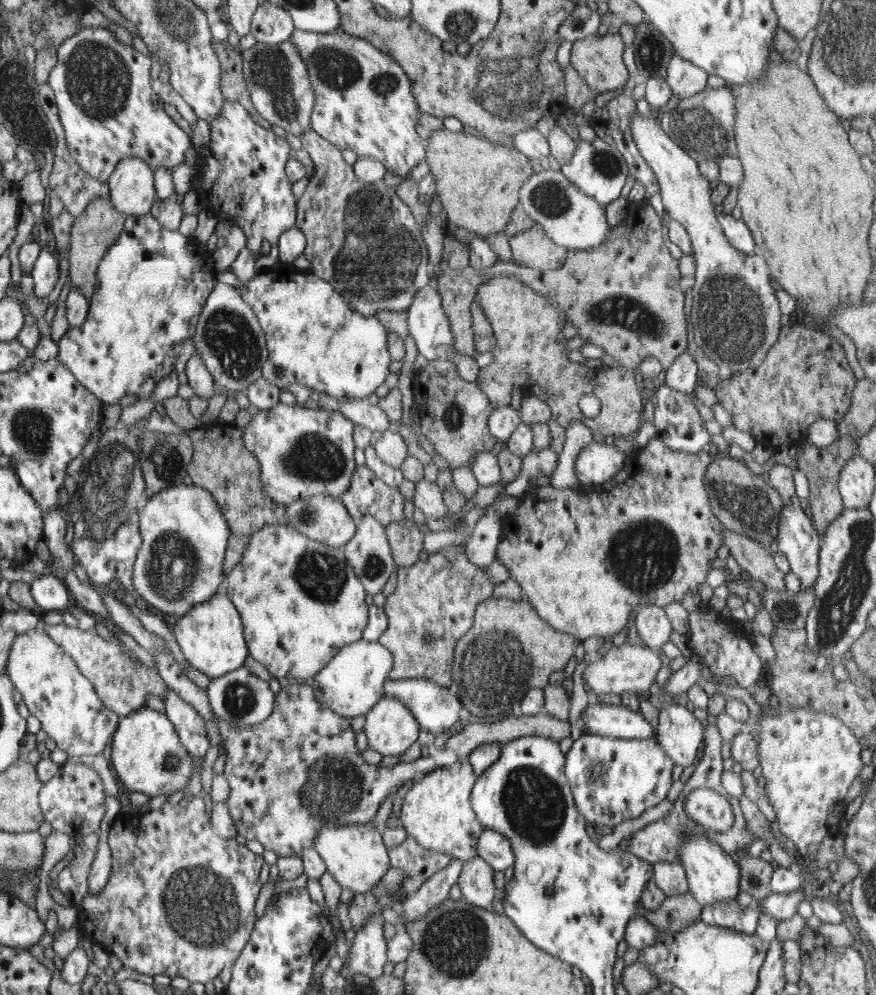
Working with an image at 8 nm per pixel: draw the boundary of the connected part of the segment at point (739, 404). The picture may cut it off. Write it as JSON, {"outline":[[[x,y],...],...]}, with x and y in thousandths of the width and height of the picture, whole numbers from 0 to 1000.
{"outline":[[[906,324],[898,328],[893,328],[892,337],[887,341],[887,344],[884,346],[882,350],[873,358],[872,363],[864,368],[863,371],[852,371],[841,375],[836,375],[831,377],[829,381],[824,380],[824,383],[818,386],[816,390],[817,399],[820,399],[821,406],[831,413],[833,419],[836,419],[836,425],[840,432],[846,432],[847,434],[856,434],[863,442],[865,440],[872,440],[874,442],[882,442],[884,448],[889,449],[892,446],[902,446],[910,447],[913,442],[917,440],[922,440],[924,428],[933,424],[934,422],[950,422],[950,423],[961,423],[961,420],[966,418],[966,414],[970,412],[973,408],[973,398],[974,392],[976,391],[976,379],[973,374],[973,370],[968,367],[968,361],[966,361],[966,355],[963,355],[963,350],[958,346],[958,344],[949,340],[946,337],[942,337],[937,333],[927,332],[927,330],[920,330],[920,328],[911,327]]]}

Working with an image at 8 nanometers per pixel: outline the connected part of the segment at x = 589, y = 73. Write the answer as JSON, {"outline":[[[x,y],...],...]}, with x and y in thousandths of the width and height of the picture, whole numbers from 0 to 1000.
{"outline":[[[695,31],[691,35],[670,36],[669,38],[654,42],[652,49],[651,65],[660,72],[669,84],[679,93],[694,92],[694,90],[709,90],[715,84],[719,74],[712,65],[710,54],[713,45],[704,31]]]}

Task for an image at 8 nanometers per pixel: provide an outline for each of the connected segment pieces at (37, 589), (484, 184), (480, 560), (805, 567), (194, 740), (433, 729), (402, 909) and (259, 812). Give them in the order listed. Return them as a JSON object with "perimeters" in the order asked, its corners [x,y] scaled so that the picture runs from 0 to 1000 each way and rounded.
{"perimeters":[[[[58,574],[35,585],[34,596],[39,600],[42,612],[49,615],[72,614],[80,603],[74,584]]],[[[509,129],[493,132],[493,136],[486,141],[486,148],[485,162],[492,176],[497,177],[497,194],[509,211],[510,223],[519,229],[532,229],[550,239],[572,231],[578,232],[586,211],[594,203],[595,187],[607,175],[603,158],[584,147],[564,145],[555,139],[534,137],[530,132],[514,133]]],[[[563,509],[546,522],[534,547],[531,558],[543,569],[558,569],[564,565],[567,550],[572,544],[572,520]]],[[[904,497],[894,507],[892,521],[888,524],[887,544],[884,544],[879,551],[879,556],[886,558],[893,556],[901,564],[903,574],[913,582],[914,593],[919,594],[922,590],[929,589],[935,578],[935,558],[938,546],[938,539],[928,529],[928,524],[922,521],[910,497]]],[[[197,691],[188,693],[186,699],[189,719],[201,731],[211,752],[221,761],[233,761],[240,749],[239,740],[235,737],[233,722],[226,715],[215,708]]],[[[483,681],[443,682],[439,685],[438,699],[451,699],[455,702],[467,711],[473,722],[481,727],[482,732],[495,739],[514,734],[523,726],[523,720],[527,712],[525,703],[519,697],[516,697],[511,690],[502,689],[493,683]]],[[[518,863],[509,872],[489,882],[476,896],[463,901],[462,905],[451,912],[461,922],[461,931],[466,926],[483,922],[492,913],[511,903],[514,893],[525,881],[529,867],[525,863]]],[[[340,684],[330,685],[314,701],[313,712],[311,718],[297,728],[287,728],[285,730],[267,730],[261,726],[250,724],[250,736],[253,740],[255,752],[259,756],[259,764],[257,766],[256,781],[263,791],[263,801],[260,801],[258,808],[260,815],[271,832],[271,836],[279,840],[282,844],[295,844],[303,853],[312,854],[317,861],[341,861],[347,854],[357,850],[361,845],[363,835],[370,830],[395,830],[395,828],[418,828],[425,820],[429,820],[434,806],[450,794],[457,793],[463,786],[479,784],[477,780],[484,780],[484,776],[491,774],[498,775],[498,766],[495,762],[479,761],[477,764],[467,766],[467,768],[458,767],[452,768],[446,773],[436,773],[430,769],[422,769],[417,766],[417,760],[411,758],[411,754],[404,748],[404,736],[400,732],[397,721],[390,722],[384,715],[380,715],[376,710],[369,709],[363,704],[363,698],[360,697],[361,692],[350,688],[348,685],[341,686]]]]}

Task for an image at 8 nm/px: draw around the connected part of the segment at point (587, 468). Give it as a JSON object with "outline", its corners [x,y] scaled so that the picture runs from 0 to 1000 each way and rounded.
{"outline":[[[689,444],[669,447],[658,459],[656,475],[661,487],[682,487],[696,481],[713,468],[717,455]]]}

